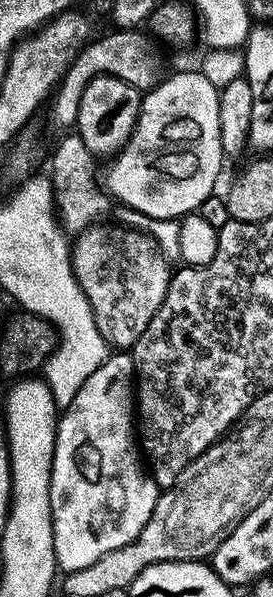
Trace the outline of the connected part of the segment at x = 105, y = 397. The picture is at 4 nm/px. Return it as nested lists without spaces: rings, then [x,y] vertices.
[[[115,352],[108,357],[105,364],[101,364],[97,368],[97,372],[93,372],[93,376],[89,376],[89,380],[85,380],[85,388],[81,388],[81,392],[77,392],[77,396],[73,400],[71,406],[66,407],[62,411],[59,419],[59,431],[57,432],[57,448],[55,449],[55,459],[53,460],[53,476],[51,477],[51,499],[53,500],[53,532],[55,533],[55,555],[59,561],[60,571],[64,575],[73,572],[81,572],[85,568],[89,568],[93,564],[97,564],[97,560],[101,560],[101,556],[109,556],[113,552],[125,549],[129,544],[133,544],[137,540],[137,536],[141,536],[141,532],[145,532],[145,528],[149,524],[149,520],[153,516],[153,512],[159,503],[160,488],[151,477],[150,473],[145,469],[144,463],[141,461],[141,450],[137,445],[137,379],[135,376],[135,360],[130,353]]]

